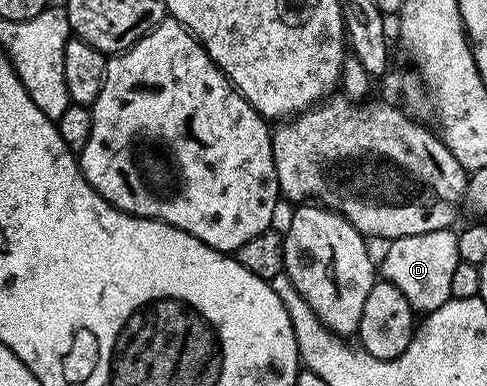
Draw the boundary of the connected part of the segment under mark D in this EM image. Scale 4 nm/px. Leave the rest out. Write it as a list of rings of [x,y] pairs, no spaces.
[[[452,228],[398,237],[386,246],[383,261],[380,260],[379,271],[382,278],[393,283],[416,312],[426,315],[437,310],[452,297],[450,279],[454,268],[460,263],[457,251],[458,237]]]

